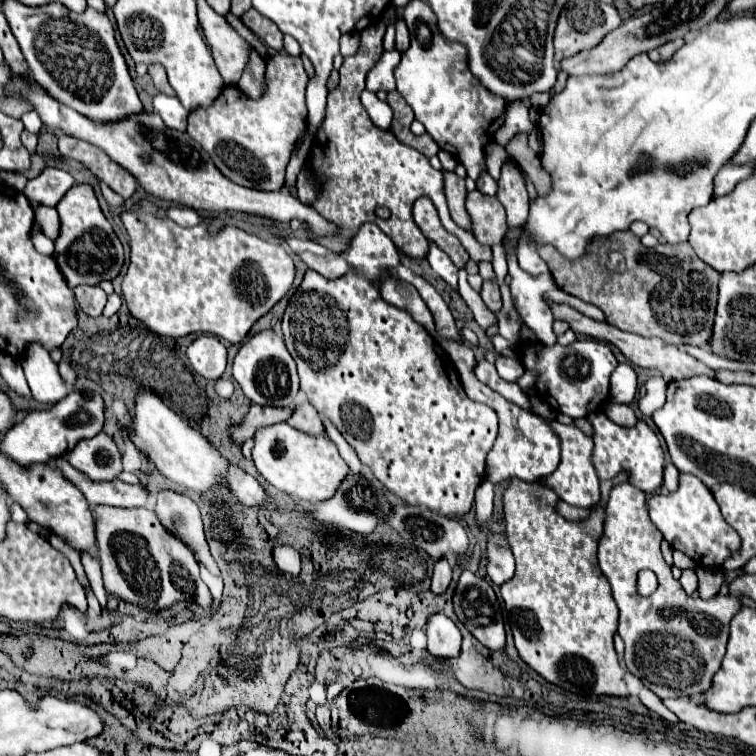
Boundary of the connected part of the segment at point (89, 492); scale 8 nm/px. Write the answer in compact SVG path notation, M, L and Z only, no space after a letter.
M57 457L51 465L59 467L63 475L85 495L89 505L115 505L115 507L145 507L149 491L143 485L127 485L119 479L115 481L91 481L83 477L77 469L69 465L65 457Z

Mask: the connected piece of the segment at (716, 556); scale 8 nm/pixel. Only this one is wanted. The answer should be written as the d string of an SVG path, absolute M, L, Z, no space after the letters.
M683 473L679 477L679 489L675 493L657 493L649 499L647 505L649 517L663 533L663 539L701 567L721 569L723 563L741 549L739 535L723 521L723 515L711 491L707 491L707 487L691 473Z

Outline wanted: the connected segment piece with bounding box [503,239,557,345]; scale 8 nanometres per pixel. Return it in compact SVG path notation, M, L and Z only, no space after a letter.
M503 240L506 248L506 260L508 274L511 275L509 284L513 302L525 323L537 333L541 343L553 345L557 343L557 337L553 333L553 315L549 305L543 301L543 295L551 289L557 289L557 283L553 275L541 273L541 275L529 275L517 265L515 250L509 241Z

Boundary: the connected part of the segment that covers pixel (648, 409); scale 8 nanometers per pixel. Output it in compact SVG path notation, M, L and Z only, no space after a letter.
M651 377L647 383L647 395L639 399L639 409L643 417L653 415L653 411L657 411L659 407L663 407L665 403L665 391L667 391L667 381L663 377Z

